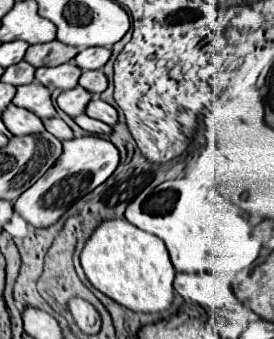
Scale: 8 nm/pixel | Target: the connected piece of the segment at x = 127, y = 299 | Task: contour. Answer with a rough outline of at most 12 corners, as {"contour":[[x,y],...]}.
{"contour":[[126,219],[100,223],[80,263],[118,305],[172,305],[164,241]]}

